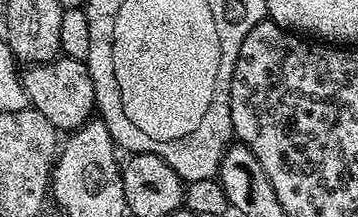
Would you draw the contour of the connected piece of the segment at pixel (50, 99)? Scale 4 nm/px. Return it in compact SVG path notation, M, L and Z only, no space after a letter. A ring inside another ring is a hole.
M62 55L43 65L32 65L24 68L21 73L25 95L30 108L41 111L49 123L53 123L56 131L74 131L87 121L92 120L96 112L93 79L87 70L86 61L78 61Z

